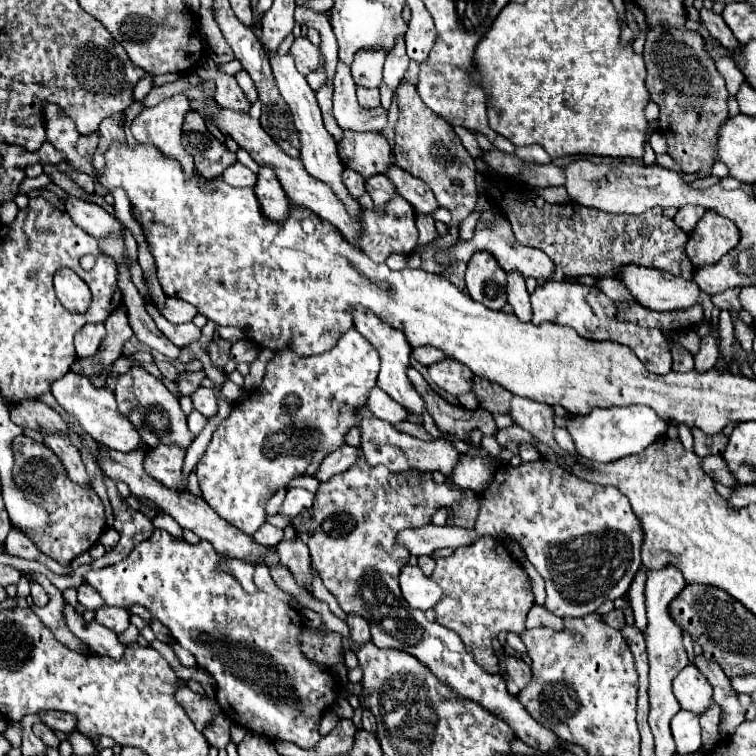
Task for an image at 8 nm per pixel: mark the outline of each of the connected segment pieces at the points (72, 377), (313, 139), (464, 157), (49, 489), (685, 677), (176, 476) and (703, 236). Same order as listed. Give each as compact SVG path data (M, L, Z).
M68 371L68 375L64 375L64 377L56 379L56 383L52 383L52 395L68 413L72 413L80 421L82 429L88 435L92 435L96 441L100 441L102 445L122 451L122 453L132 453L132 451L138 451L140 447L144 447L144 451L150 449L142 441L140 433L132 427L132 423L128 423L128 419L124 419L120 415L120 411L116 407L116 399L110 389L106 389L106 387L96 389L84 375L76 375L74 371Z
M272 53L270 57L270 65L272 65L272 71L274 71L274 77L276 77L276 83L278 83L278 89L280 89L280 95L284 97L284 101L288 103L290 111L292 111L292 117L294 117L294 125L300 133L300 159L306 167L306 171L326 183L334 195L344 203L348 215L352 215L356 219L356 215L360 215L360 203L358 199L354 199L346 185L344 185L344 179L342 179L342 171L344 171L344 165L338 157L338 149L336 149L336 141L332 139L332 135L324 129L324 123L322 123L322 113L320 113L320 105L316 101L316 93L310 89L310 85L306 83L304 75L300 75L292 63L292 55L284 55L280 57L278 53Z
M400 83L396 87L398 121L394 125L394 163L410 175L422 179L436 195L440 207L452 213L456 223L464 221L478 201L476 189L476 165L468 151L462 147L460 137L454 133L450 121L424 107L416 87L412 83Z
M20 435L12 441L12 451L14 451L14 469L12 469L14 485L32 503L42 505L50 517L48 527L42 533L28 531L26 535L46 557L58 561L60 565L70 565L70 561L76 555L88 551L104 531L106 517L102 501L94 491L84 491L82 487L76 487L76 483L68 479L60 459L46 445L38 445L30 437Z
M686 665L674 679L674 695L682 709L702 715L712 707L712 685L694 665Z
M160 445L148 451L144 459L144 467L148 475L158 479L170 489L186 491L186 479L182 477L182 461L184 461L186 449L180 449L176 445Z
M706 211L698 227L690 233L684 251L696 269L714 265L722 255L736 247L738 237L740 233L732 227L732 223L728 223L728 219L714 211Z

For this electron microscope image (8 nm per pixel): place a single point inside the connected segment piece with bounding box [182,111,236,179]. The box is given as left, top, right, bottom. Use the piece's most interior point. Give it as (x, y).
(211, 157)

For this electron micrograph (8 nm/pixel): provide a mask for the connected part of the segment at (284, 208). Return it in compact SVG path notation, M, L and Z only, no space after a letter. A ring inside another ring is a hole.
M268 167L260 169L258 181L254 185L254 193L256 193L256 199L260 203L260 211L268 221L282 223L288 219L292 203L286 197L286 193L282 191L280 181L276 179L272 169L268 169Z

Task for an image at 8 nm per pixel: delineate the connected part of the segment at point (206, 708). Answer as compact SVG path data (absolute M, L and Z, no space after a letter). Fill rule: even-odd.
M184 683L176 691L176 701L188 713L190 721L194 723L194 727L198 731L204 731L204 727L208 727L212 723L212 719L222 713L220 705L214 699L208 699L204 695L198 695L198 693L190 691Z

